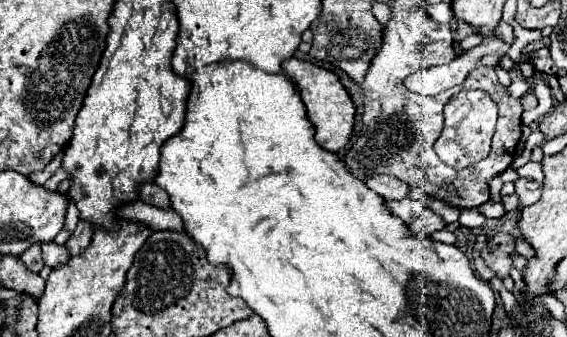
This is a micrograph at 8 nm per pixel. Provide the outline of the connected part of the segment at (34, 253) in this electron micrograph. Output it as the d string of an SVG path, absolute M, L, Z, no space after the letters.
M33 244L33 246L31 246L29 250L25 250L25 254L21 254L19 258L21 258L21 262L23 262L29 270L33 270L35 274L41 272L41 268L43 268L43 260L41 260L41 244Z

